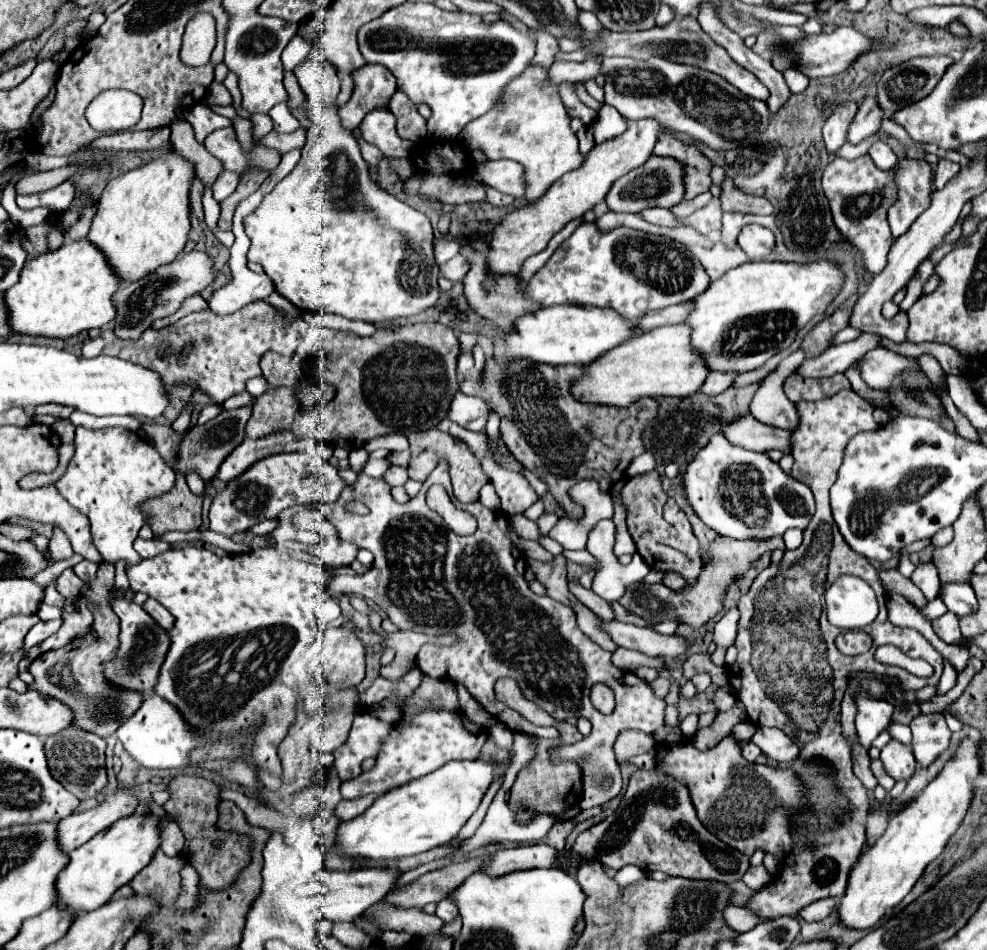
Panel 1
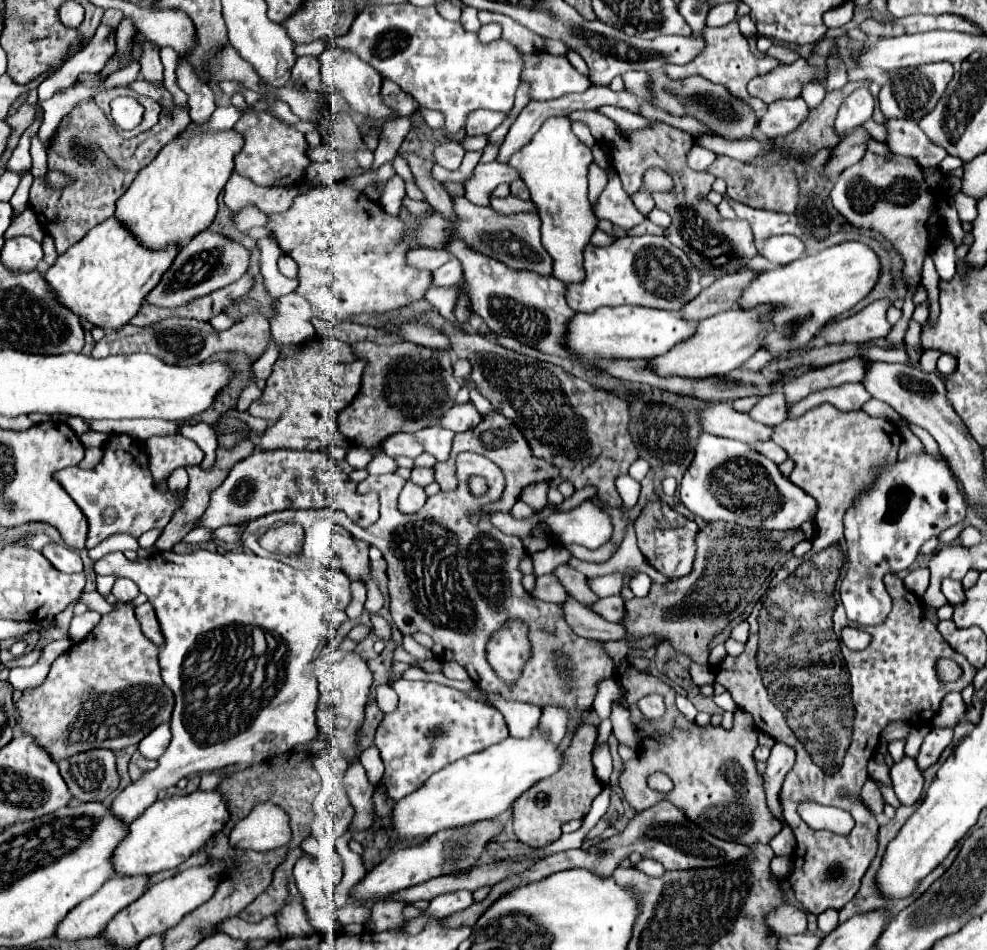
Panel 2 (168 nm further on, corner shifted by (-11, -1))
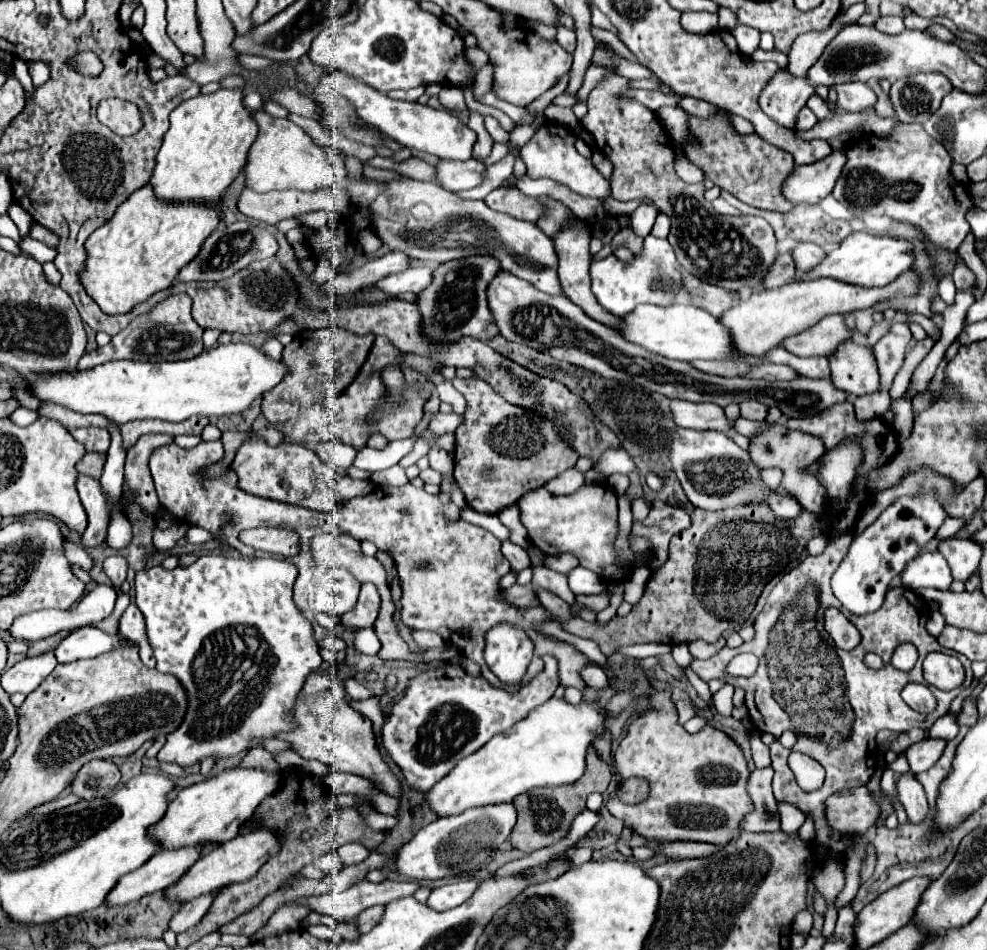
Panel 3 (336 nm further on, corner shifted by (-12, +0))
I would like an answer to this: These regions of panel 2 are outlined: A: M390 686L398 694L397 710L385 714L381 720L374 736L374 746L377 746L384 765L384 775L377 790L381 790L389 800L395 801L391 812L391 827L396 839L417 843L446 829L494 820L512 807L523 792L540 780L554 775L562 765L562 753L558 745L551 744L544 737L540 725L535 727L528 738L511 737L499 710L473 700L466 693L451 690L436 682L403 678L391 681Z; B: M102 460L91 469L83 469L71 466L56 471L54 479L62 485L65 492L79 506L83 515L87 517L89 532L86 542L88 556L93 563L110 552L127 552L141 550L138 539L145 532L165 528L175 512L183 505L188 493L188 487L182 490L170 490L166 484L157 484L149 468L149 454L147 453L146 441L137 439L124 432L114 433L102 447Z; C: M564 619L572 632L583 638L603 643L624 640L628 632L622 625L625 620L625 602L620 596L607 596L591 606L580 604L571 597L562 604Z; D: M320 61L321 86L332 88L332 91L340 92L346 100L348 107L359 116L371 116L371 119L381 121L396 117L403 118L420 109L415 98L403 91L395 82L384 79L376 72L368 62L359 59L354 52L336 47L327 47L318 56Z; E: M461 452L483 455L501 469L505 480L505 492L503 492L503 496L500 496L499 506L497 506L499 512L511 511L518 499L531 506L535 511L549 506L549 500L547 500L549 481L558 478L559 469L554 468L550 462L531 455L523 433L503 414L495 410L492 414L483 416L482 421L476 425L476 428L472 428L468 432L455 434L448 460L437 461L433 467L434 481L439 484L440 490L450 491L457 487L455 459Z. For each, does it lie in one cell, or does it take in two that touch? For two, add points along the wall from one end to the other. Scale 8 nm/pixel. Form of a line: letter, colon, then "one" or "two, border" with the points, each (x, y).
A: two, border (508, 736), (480, 751), (470, 753), (447, 763), (418, 787), (395, 801)
B: two, border (137, 539), (129, 533), (116, 533), (88, 548)
C: two, border (589, 606), (607, 619), (621, 623)
D: two, border (384, 79), (380, 85), (379, 94), (381, 100), (395, 116)
E: two, border (548, 481), (542, 480), (527, 484), (518, 494), (519, 498)

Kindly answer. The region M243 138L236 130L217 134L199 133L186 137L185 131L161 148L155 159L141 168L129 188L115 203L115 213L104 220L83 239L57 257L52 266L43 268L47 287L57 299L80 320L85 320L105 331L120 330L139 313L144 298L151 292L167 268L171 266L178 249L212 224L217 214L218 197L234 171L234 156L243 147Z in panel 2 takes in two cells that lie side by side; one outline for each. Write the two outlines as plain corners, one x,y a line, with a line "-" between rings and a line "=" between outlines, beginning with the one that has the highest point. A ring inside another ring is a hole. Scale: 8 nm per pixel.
225,130
217,134
199,133
186,137
185,131
161,148
155,159
141,168
129,188
115,203
114,217
123,225
139,245
147,250
160,251
171,245
181,249
189,240
212,224
217,214
218,197
234,171
234,156
243,147
243,138
236,130
=
111,216
89,230
83,239
69,247
64,254
59,255
52,266
43,268
42,274
54,299
71,312
76,313
81,321
85,320
105,331
120,330
139,313
144,305
145,296
158,284
158,280
171,266
177,253
178,249
174,245
160,251
147,250
139,245
139,241
118,222
118,219

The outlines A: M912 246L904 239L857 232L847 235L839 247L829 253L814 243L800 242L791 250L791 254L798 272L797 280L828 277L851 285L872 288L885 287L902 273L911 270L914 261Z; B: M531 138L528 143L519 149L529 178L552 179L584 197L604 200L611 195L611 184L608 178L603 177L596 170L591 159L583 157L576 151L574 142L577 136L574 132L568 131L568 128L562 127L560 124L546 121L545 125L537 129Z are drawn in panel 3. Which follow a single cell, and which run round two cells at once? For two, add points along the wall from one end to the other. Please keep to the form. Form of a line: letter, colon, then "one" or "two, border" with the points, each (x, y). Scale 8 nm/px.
A: two, border (827, 253), (815, 266), (798, 275)
B: one

